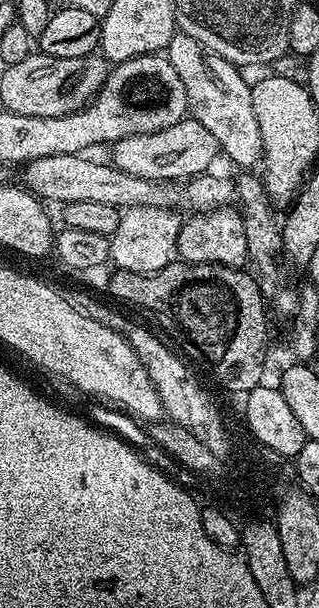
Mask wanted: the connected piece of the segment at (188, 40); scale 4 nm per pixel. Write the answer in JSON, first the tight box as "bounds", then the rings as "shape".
{"bounds":[165,33,263,168],"shape":[[[182,33],[171,38],[165,54],[169,65],[177,69],[181,85],[185,85],[190,118],[196,119],[205,125],[205,129],[209,129],[209,133],[213,133],[220,152],[228,155],[236,163],[236,168],[258,168],[263,161],[261,129],[257,125],[257,113],[253,113],[252,84],[243,80],[244,72],[225,57],[201,45],[201,41],[193,41],[193,37]]]}

